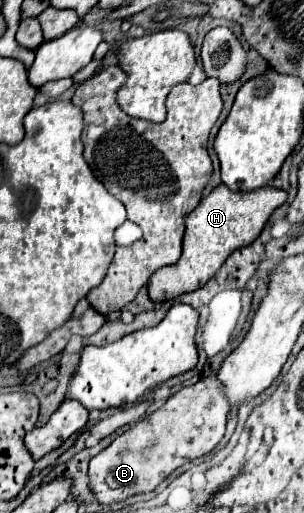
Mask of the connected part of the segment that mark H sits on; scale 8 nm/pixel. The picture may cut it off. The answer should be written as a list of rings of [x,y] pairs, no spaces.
[[[224,183],[218,185],[210,195],[206,195],[198,207],[186,217],[186,233],[184,247],[178,263],[170,267],[162,267],[152,273],[148,281],[148,295],[152,301],[172,301],[182,293],[190,293],[200,289],[228,259],[228,255],[240,247],[250,245],[264,229],[268,217],[276,207],[286,201],[286,191],[276,189],[272,185],[258,187],[254,191],[236,193],[230,191]]]

